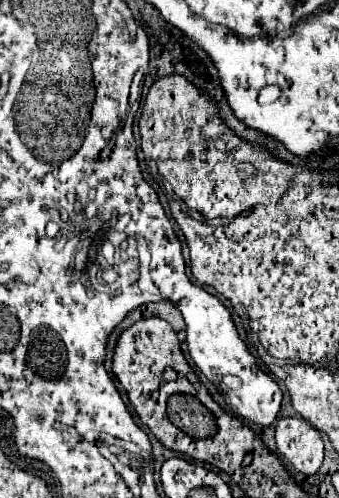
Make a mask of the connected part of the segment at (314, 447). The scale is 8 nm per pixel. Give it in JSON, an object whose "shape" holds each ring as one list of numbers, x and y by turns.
{"shape":[[285,417,277,421,277,455,303,475,313,475,323,461,323,439,307,421]]}

